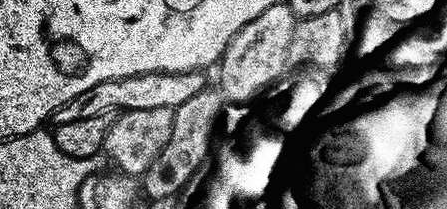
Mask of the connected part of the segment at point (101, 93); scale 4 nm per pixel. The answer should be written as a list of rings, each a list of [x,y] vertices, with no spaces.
[[[182,71],[176,75],[173,73],[149,73],[148,75],[133,75],[128,79],[101,81],[97,85],[93,85],[93,89],[73,97],[73,101],[61,105],[53,112],[53,119],[55,123],[64,123],[65,121],[81,121],[81,117],[97,117],[97,113],[122,113],[133,109],[174,109],[185,105],[185,101],[189,101],[189,97],[193,97],[193,93],[201,93],[205,90],[203,77],[205,77],[203,71]]]

